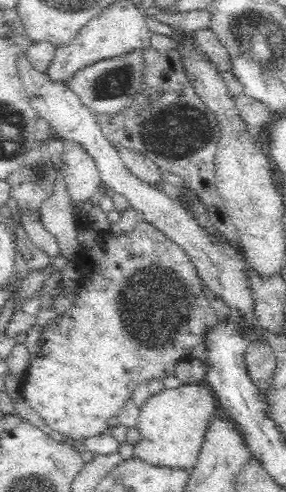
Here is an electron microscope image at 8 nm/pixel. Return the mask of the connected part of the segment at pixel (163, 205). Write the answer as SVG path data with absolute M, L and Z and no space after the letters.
M20 52L17 60L18 74L21 84L27 93L29 105L36 111L36 114L50 123L51 132L59 138L68 139L80 143L96 161L100 171L102 185L112 188L116 194L125 196L136 212L138 221L148 221L162 229L166 236L170 237L176 244L188 253L188 257L195 264L203 285L206 285L211 295L218 296L230 311L238 315L238 324L235 324L242 339L249 345L258 343L269 345L269 341L262 331L259 317L256 315L256 298L251 282L251 273L248 270L249 264L245 261L236 247L217 244L217 240L209 238L201 226L193 220L190 213L184 206L173 202L159 186L150 185L142 179L134 176L120 159L116 149L104 134L98 124L97 114L89 109L78 96L69 90L68 86L56 82L49 82L45 73L36 70L27 59L24 52Z

